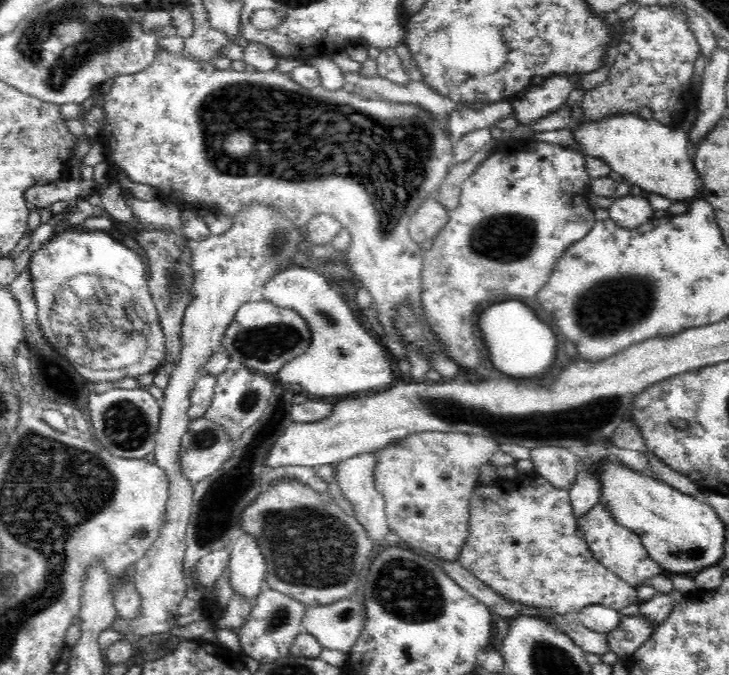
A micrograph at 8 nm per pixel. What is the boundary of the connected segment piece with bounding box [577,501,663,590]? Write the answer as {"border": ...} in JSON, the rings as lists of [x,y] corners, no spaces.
{"border":[[[601,501],[592,510],[588,510],[584,516],[580,516],[577,523],[594,557],[608,570],[618,575],[618,578],[621,578],[628,586],[637,590],[640,586],[646,585],[648,578],[662,574],[663,568],[648,556],[641,538],[634,534],[634,531],[618,524]]]}

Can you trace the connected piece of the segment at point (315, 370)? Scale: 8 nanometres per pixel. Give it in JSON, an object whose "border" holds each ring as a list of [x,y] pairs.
{"border":[[[290,266],[270,277],[263,298],[272,304],[289,308],[308,323],[311,340],[306,352],[287,362],[272,377],[273,381],[300,384],[312,396],[364,396],[388,389],[394,380],[392,358],[352,314],[338,291],[324,278],[306,266]]]}

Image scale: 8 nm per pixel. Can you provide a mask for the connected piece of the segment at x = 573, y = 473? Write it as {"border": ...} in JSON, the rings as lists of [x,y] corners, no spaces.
{"border":[[[538,446],[530,449],[534,472],[560,490],[574,486],[579,470],[579,457],[562,446]]]}

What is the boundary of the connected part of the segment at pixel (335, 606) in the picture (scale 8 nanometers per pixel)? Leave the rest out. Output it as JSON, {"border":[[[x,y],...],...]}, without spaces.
{"border":[[[354,600],[310,606],[302,620],[302,630],[316,638],[322,648],[350,653],[367,624],[366,608]]]}

